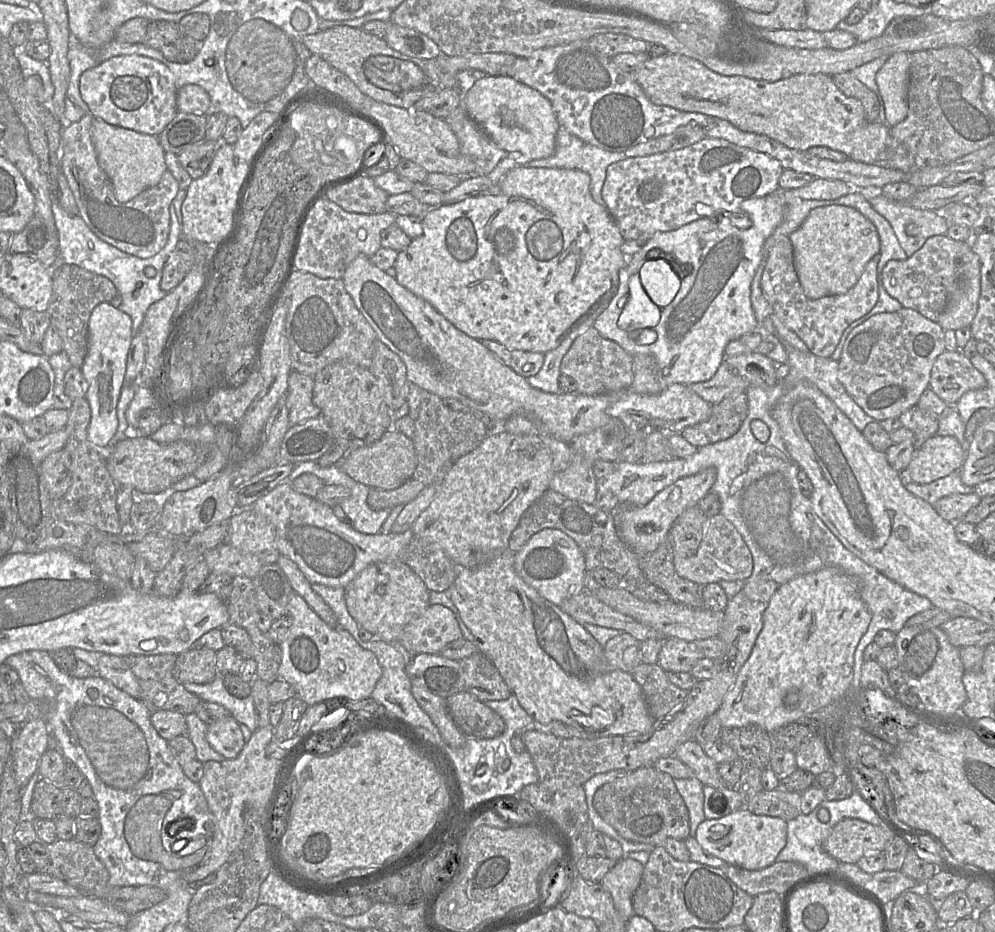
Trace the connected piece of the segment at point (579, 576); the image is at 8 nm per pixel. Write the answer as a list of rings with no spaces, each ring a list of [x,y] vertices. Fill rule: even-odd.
[[[547,528],[535,533],[520,550],[514,553],[514,568],[528,585],[533,587],[542,597],[558,606],[565,599],[587,591],[585,576],[588,571],[585,567],[584,555],[577,543],[558,529]]]

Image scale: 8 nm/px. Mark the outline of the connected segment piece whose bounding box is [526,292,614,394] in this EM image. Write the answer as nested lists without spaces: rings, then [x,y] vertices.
[[[609,292],[599,306],[597,306],[587,317],[587,319],[576,330],[572,331],[561,344],[544,354],[544,362],[539,372],[531,377],[528,377],[527,382],[536,389],[546,393],[559,393],[559,377],[561,375],[560,364],[573,341],[587,328],[593,325],[597,316],[607,307],[614,292]]]

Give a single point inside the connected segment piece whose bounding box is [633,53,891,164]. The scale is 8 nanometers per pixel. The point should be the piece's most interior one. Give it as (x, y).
(806, 110)

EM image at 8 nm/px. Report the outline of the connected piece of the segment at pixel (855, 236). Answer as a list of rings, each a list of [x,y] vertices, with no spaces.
[[[843,205],[811,210],[789,239],[803,292],[813,300],[847,293],[859,280],[866,264],[880,252],[874,224],[855,208]]]

